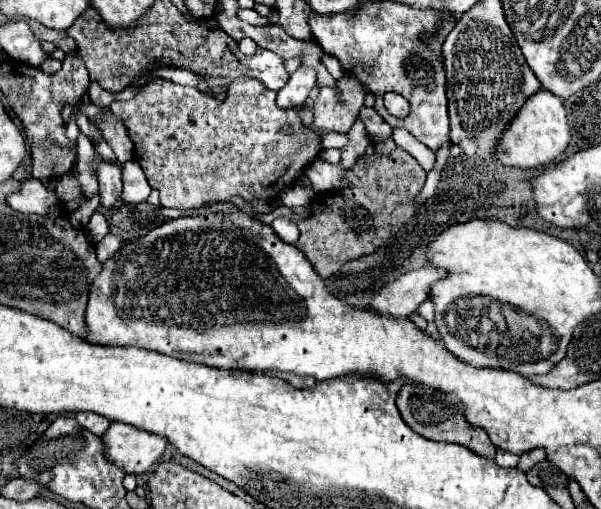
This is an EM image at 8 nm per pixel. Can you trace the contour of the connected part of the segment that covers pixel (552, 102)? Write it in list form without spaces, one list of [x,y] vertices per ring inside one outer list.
[[[538,90],[538,94],[532,94],[522,104],[518,114],[510,120],[510,124],[502,132],[502,138],[498,140],[494,152],[494,160],[514,168],[538,168],[550,164],[558,154],[562,154],[568,142],[570,142],[570,126],[562,100],[550,94],[548,90]]]

